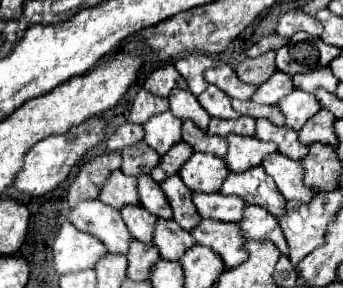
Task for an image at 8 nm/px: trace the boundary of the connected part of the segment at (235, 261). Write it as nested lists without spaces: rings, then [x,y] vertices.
[[[203,219],[199,227],[191,231],[191,235],[199,245],[205,245],[215,253],[219,253],[227,269],[241,265],[249,257],[245,249],[247,239],[243,239],[239,223],[219,223],[213,219]]]

